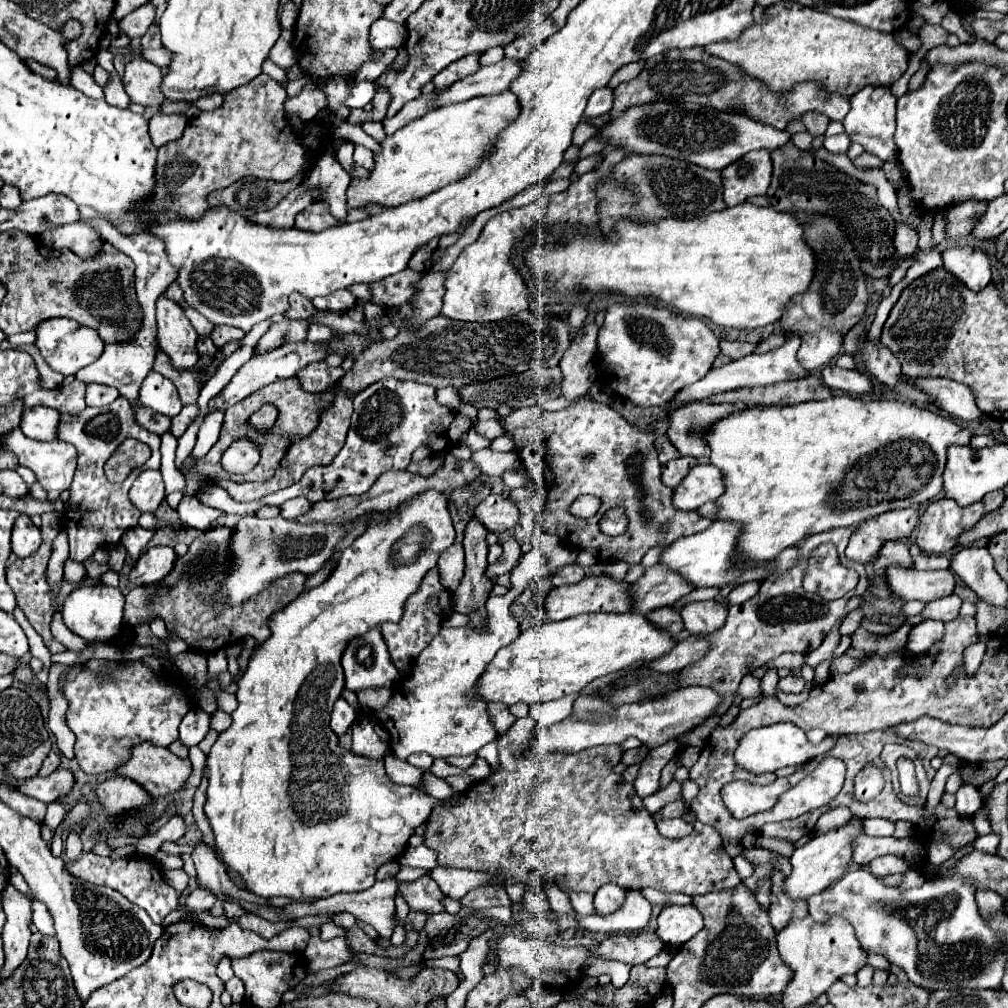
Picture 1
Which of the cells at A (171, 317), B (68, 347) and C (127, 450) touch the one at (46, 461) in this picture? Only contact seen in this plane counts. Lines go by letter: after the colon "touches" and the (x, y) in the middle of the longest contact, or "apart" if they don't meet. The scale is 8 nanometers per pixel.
A: apart
B: apart
C: apart

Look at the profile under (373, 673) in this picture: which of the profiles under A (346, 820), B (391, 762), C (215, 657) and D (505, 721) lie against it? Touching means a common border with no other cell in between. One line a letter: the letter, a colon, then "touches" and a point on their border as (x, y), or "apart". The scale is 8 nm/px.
A: touches (344, 650)
B: apart
C: apart
D: apart

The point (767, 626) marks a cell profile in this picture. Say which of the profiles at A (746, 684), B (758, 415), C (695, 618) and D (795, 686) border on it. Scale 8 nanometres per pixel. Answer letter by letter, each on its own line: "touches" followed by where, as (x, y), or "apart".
A: touches (739, 683)
B: touches (827, 530)
C: touches (724, 622)
D: apart

